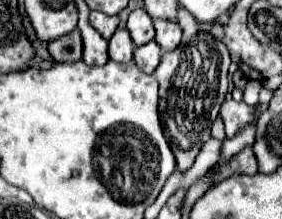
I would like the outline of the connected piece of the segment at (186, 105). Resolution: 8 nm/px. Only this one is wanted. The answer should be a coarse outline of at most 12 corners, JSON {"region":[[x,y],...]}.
{"region":[[205,31],[163,53],[159,117],[179,171],[229,89],[227,45]]}

